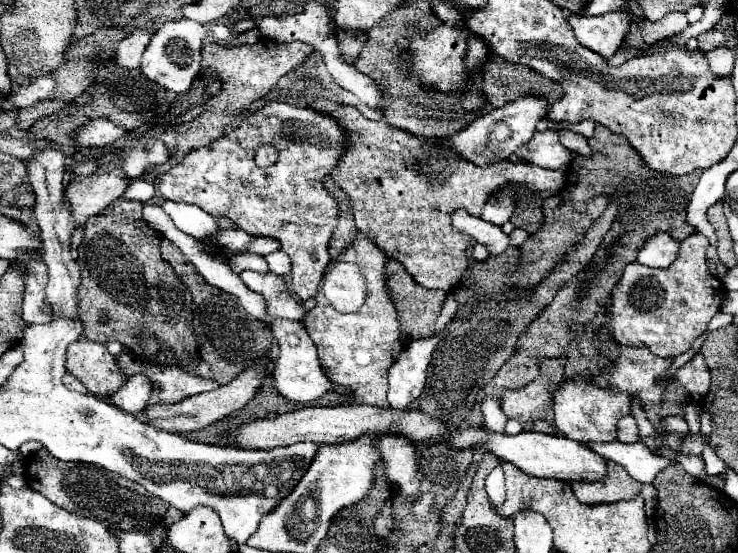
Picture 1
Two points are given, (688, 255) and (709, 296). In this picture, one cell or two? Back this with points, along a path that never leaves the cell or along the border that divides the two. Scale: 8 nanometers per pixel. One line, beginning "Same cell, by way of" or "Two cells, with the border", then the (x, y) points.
Same cell, by way of (691, 277)

